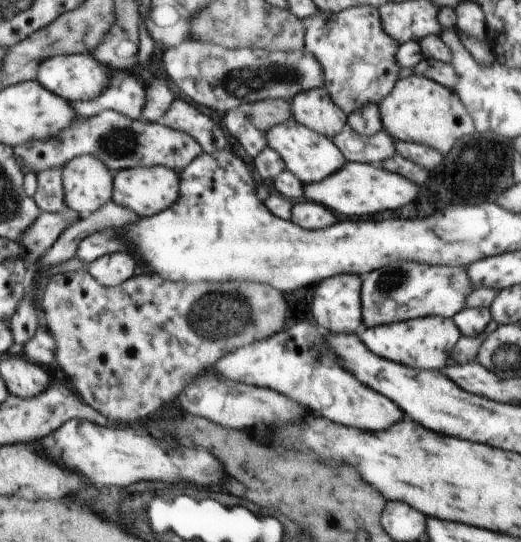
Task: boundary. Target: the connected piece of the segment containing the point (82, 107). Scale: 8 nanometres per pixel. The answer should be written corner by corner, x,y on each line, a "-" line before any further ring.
111,68
109,87
99,97
89,99
89,101
70,101
75,115
92,117
93,115
99,114
99,111
112,110
127,116
130,120
139,120
147,103
147,85
143,85
137,81
133,70
130,73
126,72
127,70

